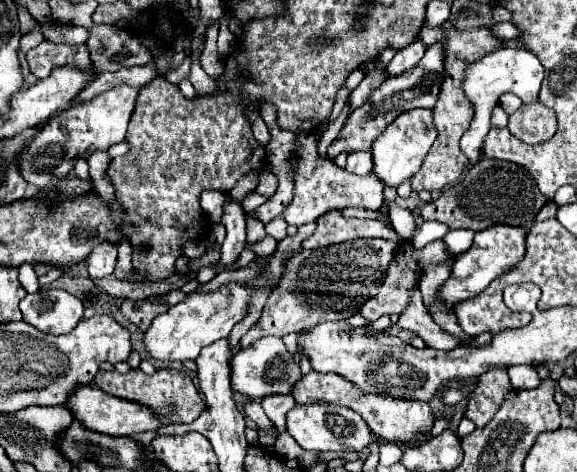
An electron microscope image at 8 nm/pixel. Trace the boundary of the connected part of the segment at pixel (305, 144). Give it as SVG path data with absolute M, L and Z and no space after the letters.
M296 134L296 168L294 168L294 200L282 212L284 220L294 226L315 222L322 214L341 210L346 206L360 206L368 210L380 210L384 204L384 182L376 174L356 176L340 170L332 160L322 158L316 148L316 134Z

